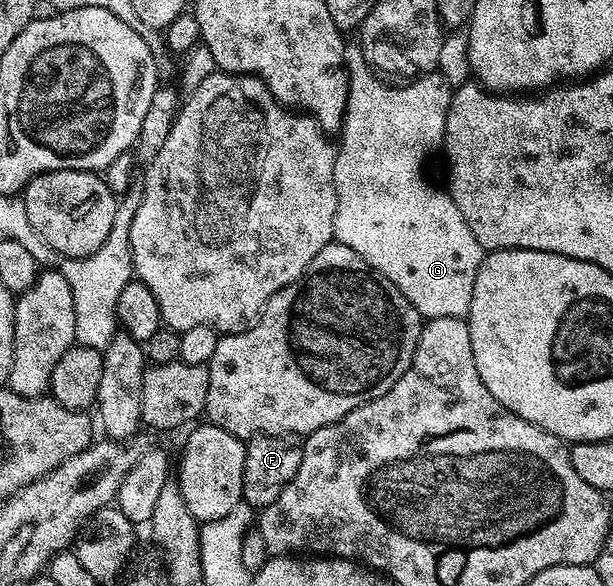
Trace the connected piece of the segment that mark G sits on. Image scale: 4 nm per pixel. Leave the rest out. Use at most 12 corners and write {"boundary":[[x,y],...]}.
{"boundary":[[347,46],[334,239],[423,320],[484,252],[430,184],[452,88]]}

